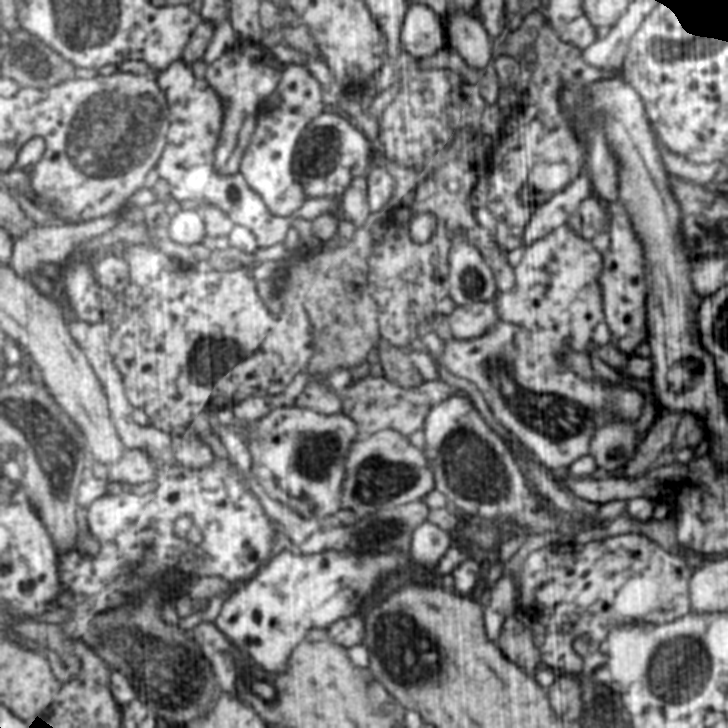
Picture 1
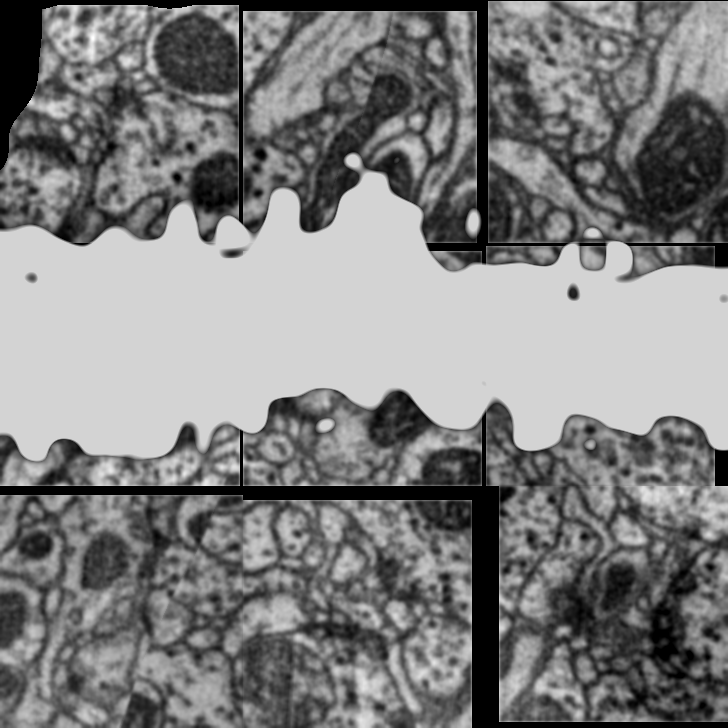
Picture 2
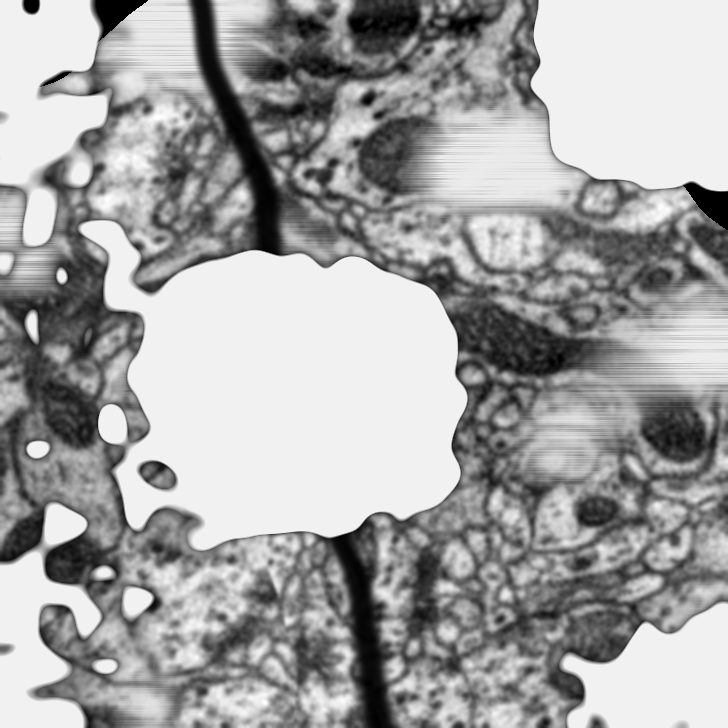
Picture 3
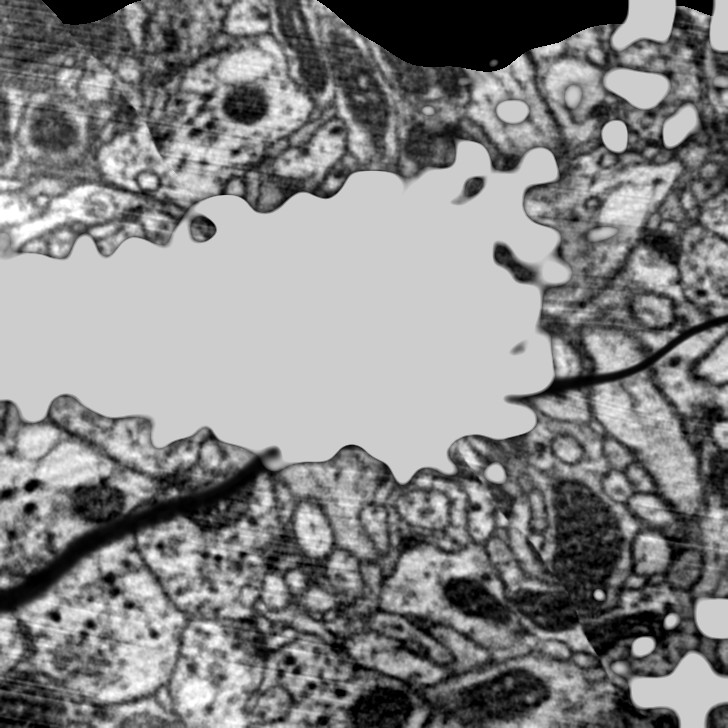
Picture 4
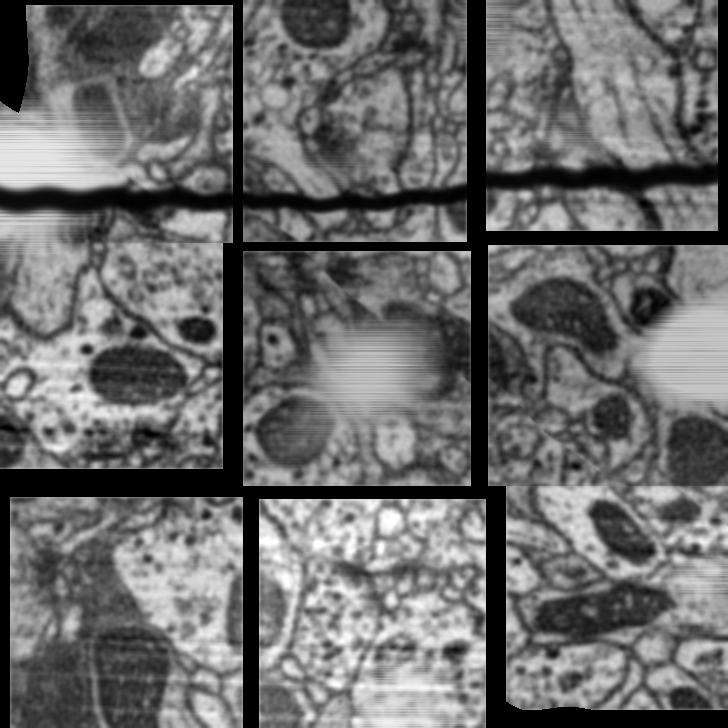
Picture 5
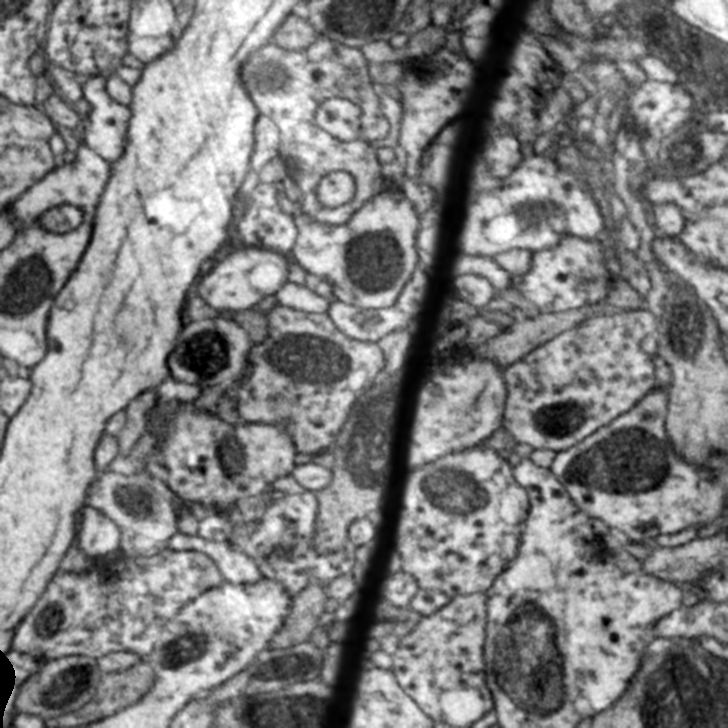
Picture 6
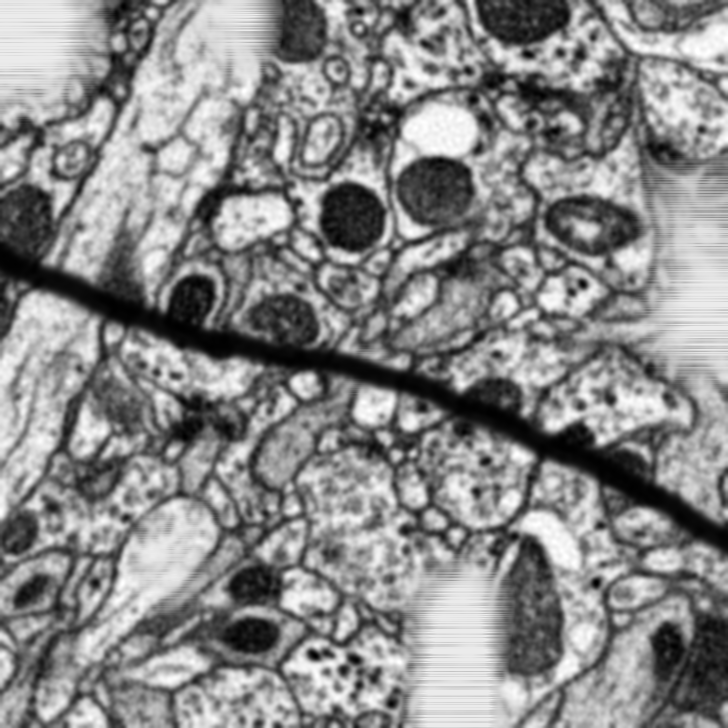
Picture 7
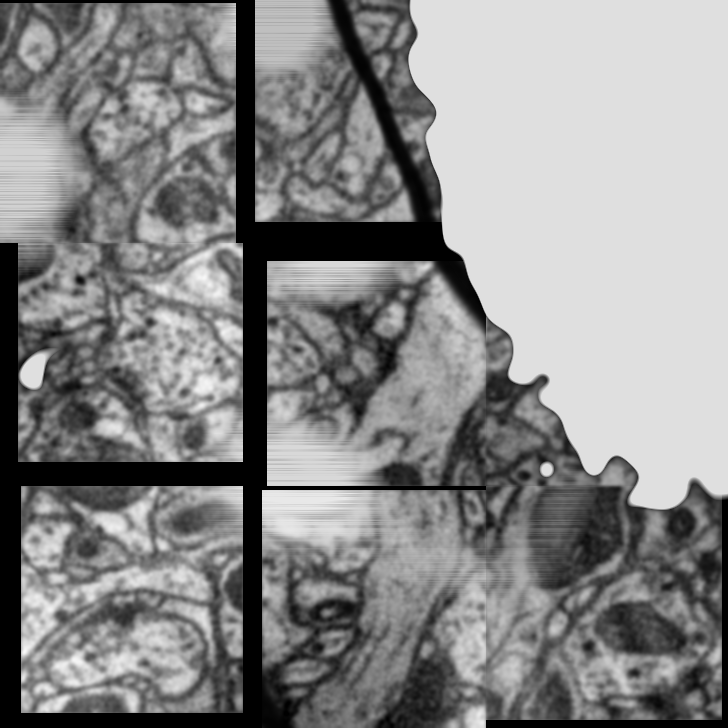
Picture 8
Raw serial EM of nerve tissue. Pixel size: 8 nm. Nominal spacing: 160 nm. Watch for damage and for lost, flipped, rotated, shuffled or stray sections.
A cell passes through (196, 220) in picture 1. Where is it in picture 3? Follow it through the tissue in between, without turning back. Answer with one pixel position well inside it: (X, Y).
(456, 562)

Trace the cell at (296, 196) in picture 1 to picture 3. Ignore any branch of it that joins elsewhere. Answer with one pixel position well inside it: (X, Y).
(566, 517)

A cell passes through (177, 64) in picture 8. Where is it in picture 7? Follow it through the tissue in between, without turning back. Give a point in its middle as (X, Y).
(235, 465)

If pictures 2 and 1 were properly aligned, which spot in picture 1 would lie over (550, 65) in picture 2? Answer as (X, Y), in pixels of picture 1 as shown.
(575, 589)

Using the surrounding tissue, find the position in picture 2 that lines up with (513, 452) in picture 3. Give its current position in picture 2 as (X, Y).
(271, 460)

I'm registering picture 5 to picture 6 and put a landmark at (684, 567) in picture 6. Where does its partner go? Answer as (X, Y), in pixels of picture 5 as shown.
(105, 513)

